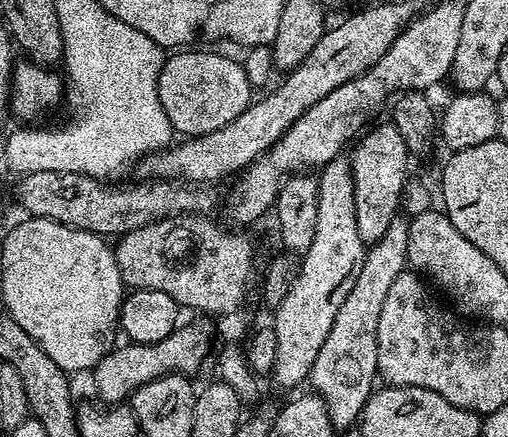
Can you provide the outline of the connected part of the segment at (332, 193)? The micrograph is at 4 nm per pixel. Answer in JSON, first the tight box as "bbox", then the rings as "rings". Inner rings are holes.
{"bbox":[271,158,367,388],"rings":[[[345,158],[332,160],[320,169],[316,179],[318,214],[314,237],[310,248],[300,257],[297,277],[291,290],[287,290],[287,298],[283,298],[275,310],[274,316],[277,317],[271,320],[277,339],[271,380],[281,388],[293,388],[308,381],[315,357],[331,332],[331,322],[335,322],[335,314],[339,312],[339,306],[343,306],[343,298],[351,294],[351,286],[355,278],[359,278],[367,251],[355,224],[355,186],[352,184],[350,161]]]}

